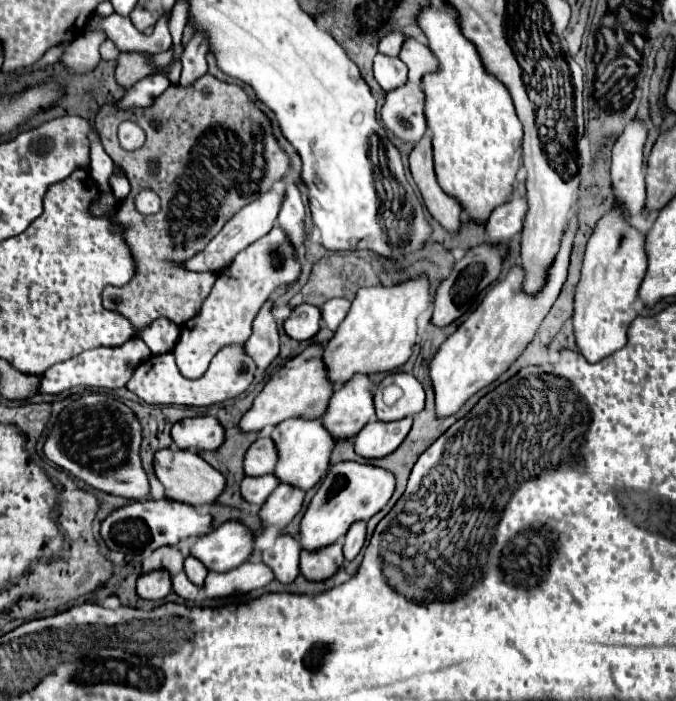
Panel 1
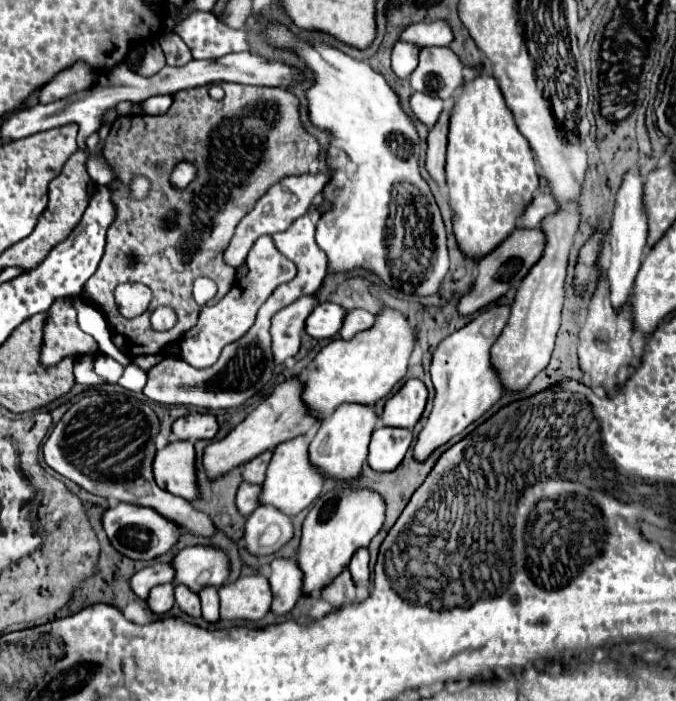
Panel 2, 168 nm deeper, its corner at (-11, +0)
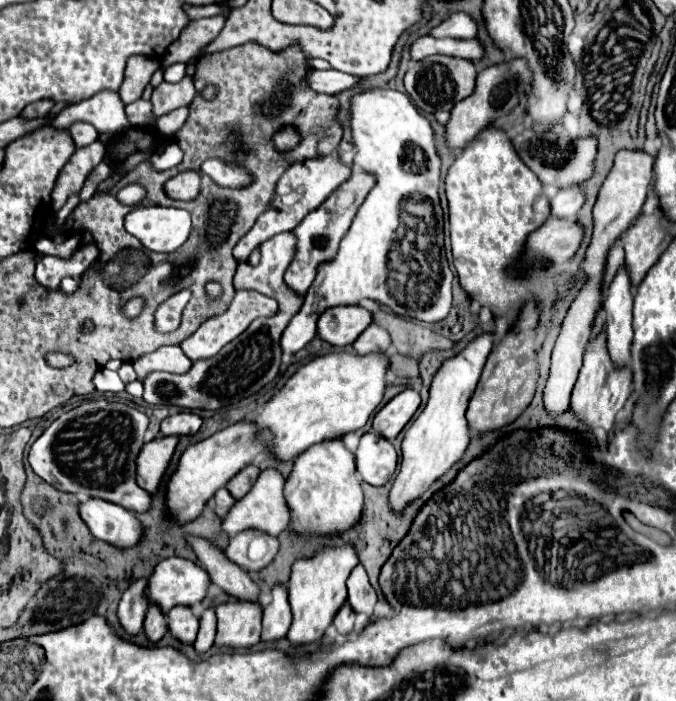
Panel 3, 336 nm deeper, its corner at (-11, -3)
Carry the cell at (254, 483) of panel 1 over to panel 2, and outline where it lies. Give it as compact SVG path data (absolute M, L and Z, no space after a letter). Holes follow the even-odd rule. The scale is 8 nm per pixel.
M246 481L240 485L236 495L236 505L242 515L250 515L254 509L260 507L260 489L262 485L248 485Z

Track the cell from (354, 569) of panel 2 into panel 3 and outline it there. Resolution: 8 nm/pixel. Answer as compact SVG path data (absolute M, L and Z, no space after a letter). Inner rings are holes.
M358 564L350 578L348 578L348 604L350 608L358 614L366 614L366 616L372 616L372 610L374 610L374 604L376 604L378 596L376 596L376 590L370 586L368 582L368 574L364 572L364 568Z

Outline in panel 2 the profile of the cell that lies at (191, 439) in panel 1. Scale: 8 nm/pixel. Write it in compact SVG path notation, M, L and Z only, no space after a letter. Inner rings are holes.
M196 413L176 419L172 425L172 433L176 439L182 441L200 441L200 439L214 439L218 433L218 419L210 413Z

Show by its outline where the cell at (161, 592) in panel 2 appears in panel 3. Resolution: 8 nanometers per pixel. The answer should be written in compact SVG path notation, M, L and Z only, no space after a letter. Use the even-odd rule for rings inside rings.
M150 606L146 612L146 620L144 620L144 632L146 638L156 644L162 640L162 636L166 634L168 626L166 626L166 616L160 612L158 606Z

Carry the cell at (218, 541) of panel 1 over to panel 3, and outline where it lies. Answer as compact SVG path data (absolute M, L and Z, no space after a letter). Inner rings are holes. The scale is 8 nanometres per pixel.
M186 558L162 560L148 578L146 598L160 610L170 612L174 606L192 606L204 600L210 586L208 572Z

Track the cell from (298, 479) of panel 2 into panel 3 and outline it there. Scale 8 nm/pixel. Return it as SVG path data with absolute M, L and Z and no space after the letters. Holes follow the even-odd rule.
M264 470L250 492L232 506L232 512L228 512L228 516L222 518L222 532L226 532L228 536L236 536L238 532L250 528L256 528L268 536L278 536L280 532L284 532L290 524L290 512L284 500L284 480L286 478L280 476L276 470Z

